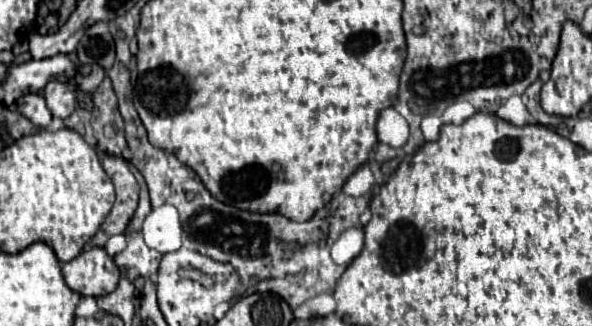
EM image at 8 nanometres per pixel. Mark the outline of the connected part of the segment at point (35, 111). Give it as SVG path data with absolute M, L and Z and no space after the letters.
M26 95L16 101L18 111L26 115L36 127L46 127L52 121L52 113L46 107L46 101L42 95Z

